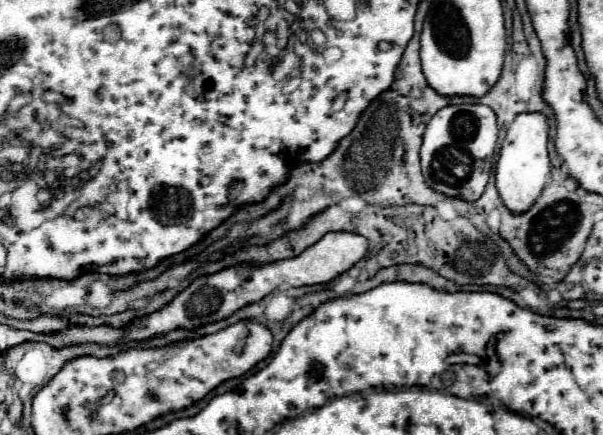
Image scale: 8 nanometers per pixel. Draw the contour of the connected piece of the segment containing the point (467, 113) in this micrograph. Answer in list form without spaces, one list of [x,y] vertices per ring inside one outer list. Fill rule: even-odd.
[[[460,104],[438,110],[426,126],[420,148],[422,174],[426,184],[448,198],[474,202],[482,196],[490,178],[492,156],[498,140],[496,114],[484,104]]]

